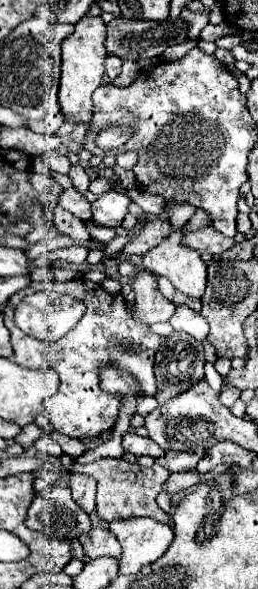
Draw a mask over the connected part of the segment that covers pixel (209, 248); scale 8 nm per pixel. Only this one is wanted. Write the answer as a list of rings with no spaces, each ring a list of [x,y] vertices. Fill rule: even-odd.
[[[204,227],[204,229],[198,229],[198,231],[184,231],[182,233],[182,245],[192,247],[198,253],[218,255],[226,249],[232,249],[234,239],[220,235],[214,227]]]

